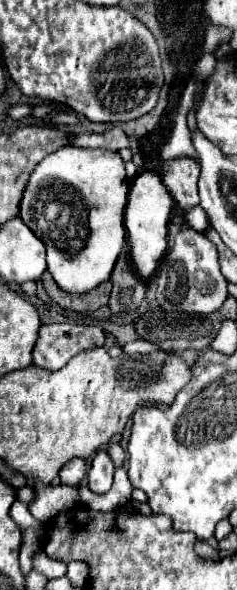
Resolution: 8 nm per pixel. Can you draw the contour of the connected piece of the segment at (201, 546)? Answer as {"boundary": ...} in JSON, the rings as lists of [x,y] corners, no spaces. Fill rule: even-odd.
{"boundary":[[[198,541],[196,543],[196,555],[200,555],[202,559],[212,559],[212,561],[218,561],[220,559],[220,553],[218,549],[214,549],[210,543],[206,541]]]}

